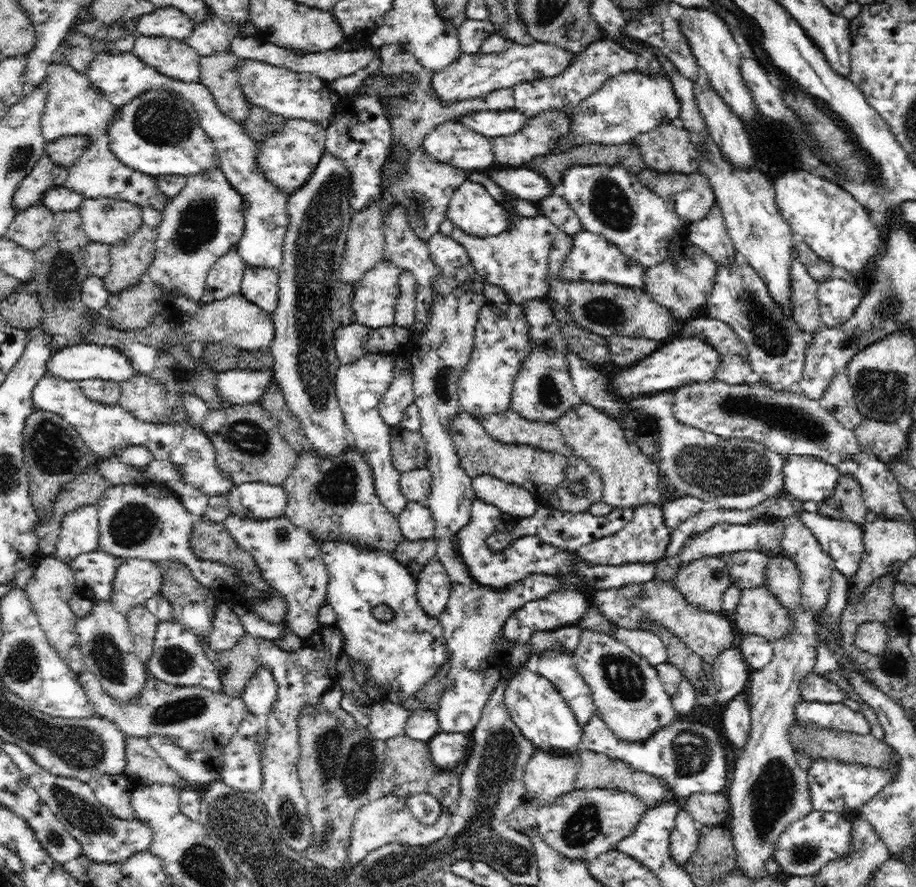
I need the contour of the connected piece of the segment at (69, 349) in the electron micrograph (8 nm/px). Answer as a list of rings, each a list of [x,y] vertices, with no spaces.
[[[88,342],[82,344],[68,345],[53,352],[49,363],[46,365],[46,374],[55,379],[68,381],[84,381],[87,379],[114,380],[122,384],[137,374],[131,366],[130,360],[117,348],[107,345],[96,345]]]

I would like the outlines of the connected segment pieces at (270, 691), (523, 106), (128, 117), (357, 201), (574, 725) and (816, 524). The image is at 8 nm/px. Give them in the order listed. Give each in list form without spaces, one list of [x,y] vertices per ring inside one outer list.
[[[260,665],[239,695],[250,713],[264,719],[276,700],[277,690],[278,683],[272,671]]]
[[[602,40],[590,44],[586,50],[576,53],[572,64],[554,78],[520,82],[513,87],[515,109],[526,116],[536,116],[548,109],[572,110],[596,92],[609,78],[617,73],[636,69],[638,55],[614,41]]]
[[[164,90],[146,91],[143,95],[136,96],[136,98],[131,100],[130,103],[124,104],[124,106],[121,108],[116,109],[122,110],[118,112],[115,122],[111,123],[107,128],[107,135],[109,136],[109,147],[113,152],[113,156],[116,156],[117,160],[120,160],[120,163],[126,165],[126,167],[138,170],[138,172],[143,172],[144,174],[148,174],[154,177],[164,176],[167,174],[190,176],[195,175],[196,173],[202,173],[204,170],[213,169],[214,166],[220,164],[220,157],[218,157],[216,147],[213,146],[212,141],[209,140],[208,135],[206,134],[206,131],[200,126],[197,112],[194,110],[194,107],[190,103],[186,103],[180,95],[173,94],[172,92],[166,92]]]
[[[372,94],[354,95],[350,110],[344,116],[336,116],[336,124],[328,127],[325,136],[325,152],[344,162],[351,178],[350,206],[352,213],[364,210],[372,202],[382,198],[382,168],[392,145],[392,127],[386,117],[383,104]]]
[[[525,666],[517,668],[506,680],[504,704],[511,712],[512,722],[518,725],[524,737],[532,741],[535,750],[556,749],[569,753],[579,750],[583,728],[580,728],[575,714],[552,681],[538,671],[532,672]]]
[[[803,512],[802,521],[834,559],[834,568],[846,578],[854,576],[864,554],[863,525],[810,512]]]

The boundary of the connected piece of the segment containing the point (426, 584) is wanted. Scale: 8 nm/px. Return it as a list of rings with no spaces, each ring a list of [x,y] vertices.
[[[433,557],[417,574],[418,597],[428,615],[438,616],[444,609],[451,595],[451,580],[444,565]]]

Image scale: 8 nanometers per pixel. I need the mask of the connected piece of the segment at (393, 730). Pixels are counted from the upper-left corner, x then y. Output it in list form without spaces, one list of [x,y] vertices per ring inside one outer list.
[[[387,701],[374,702],[370,707],[371,718],[367,729],[374,739],[387,741],[404,733],[412,712]]]

